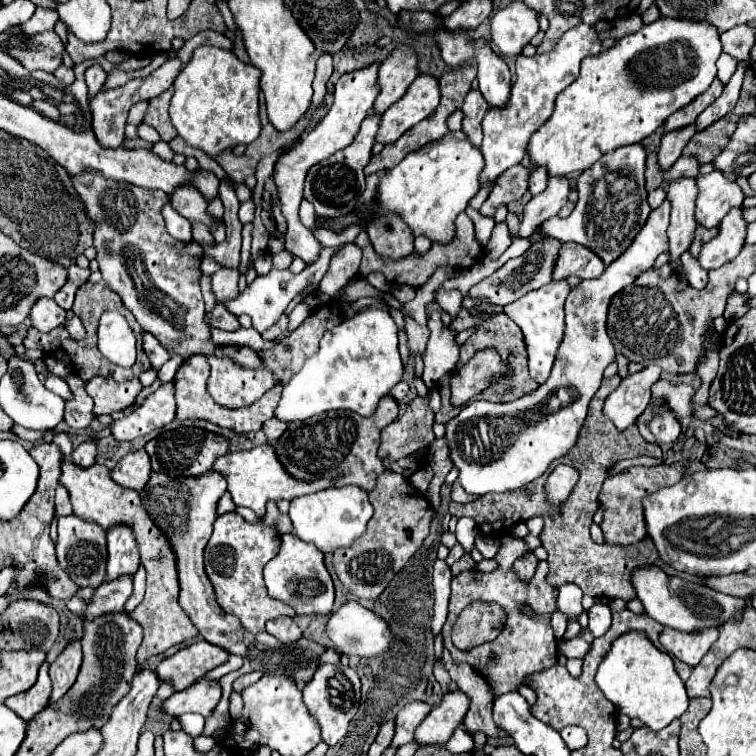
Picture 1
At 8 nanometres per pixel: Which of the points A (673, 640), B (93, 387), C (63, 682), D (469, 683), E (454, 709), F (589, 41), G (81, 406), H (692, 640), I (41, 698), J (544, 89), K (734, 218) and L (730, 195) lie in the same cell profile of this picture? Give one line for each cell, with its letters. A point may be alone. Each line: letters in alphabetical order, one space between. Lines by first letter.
A H
B
C
D
E
F J
G
I
K
L

